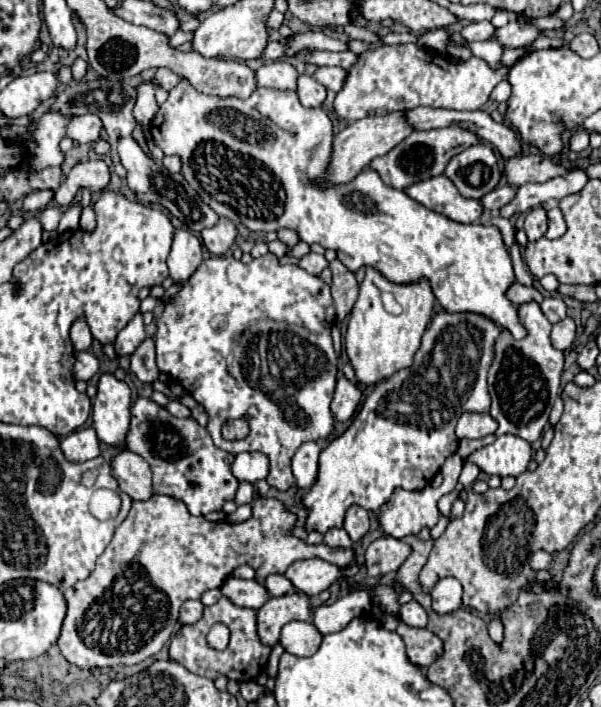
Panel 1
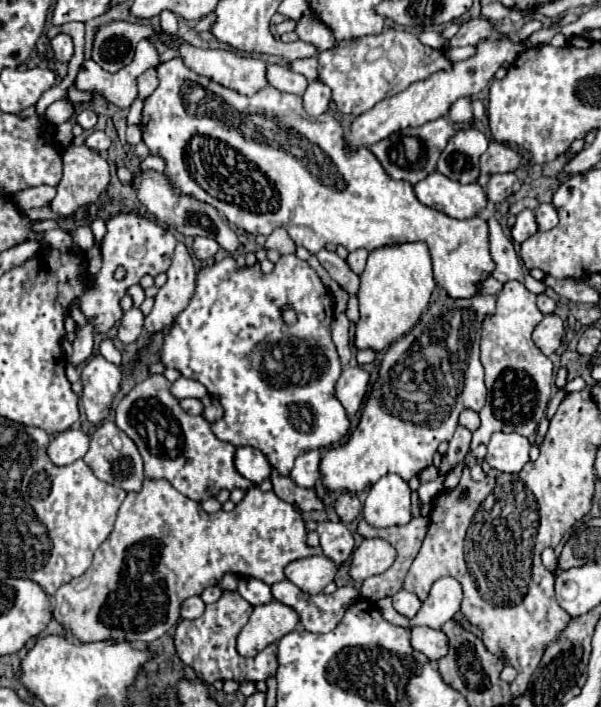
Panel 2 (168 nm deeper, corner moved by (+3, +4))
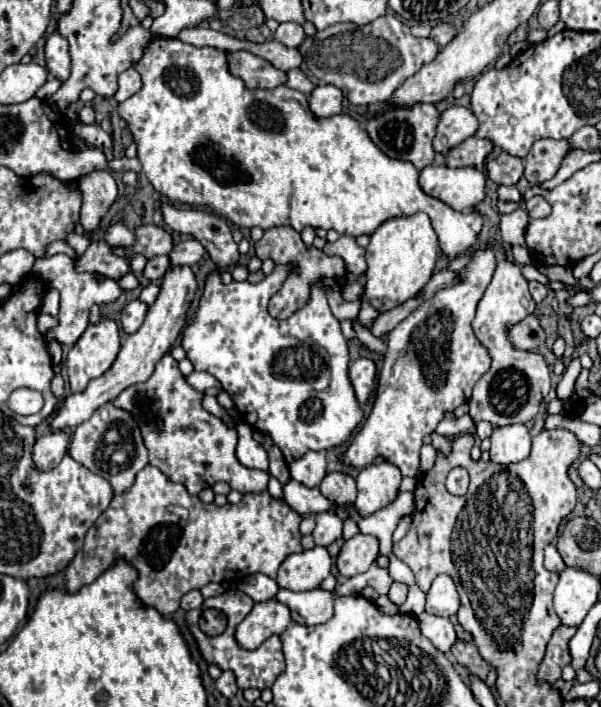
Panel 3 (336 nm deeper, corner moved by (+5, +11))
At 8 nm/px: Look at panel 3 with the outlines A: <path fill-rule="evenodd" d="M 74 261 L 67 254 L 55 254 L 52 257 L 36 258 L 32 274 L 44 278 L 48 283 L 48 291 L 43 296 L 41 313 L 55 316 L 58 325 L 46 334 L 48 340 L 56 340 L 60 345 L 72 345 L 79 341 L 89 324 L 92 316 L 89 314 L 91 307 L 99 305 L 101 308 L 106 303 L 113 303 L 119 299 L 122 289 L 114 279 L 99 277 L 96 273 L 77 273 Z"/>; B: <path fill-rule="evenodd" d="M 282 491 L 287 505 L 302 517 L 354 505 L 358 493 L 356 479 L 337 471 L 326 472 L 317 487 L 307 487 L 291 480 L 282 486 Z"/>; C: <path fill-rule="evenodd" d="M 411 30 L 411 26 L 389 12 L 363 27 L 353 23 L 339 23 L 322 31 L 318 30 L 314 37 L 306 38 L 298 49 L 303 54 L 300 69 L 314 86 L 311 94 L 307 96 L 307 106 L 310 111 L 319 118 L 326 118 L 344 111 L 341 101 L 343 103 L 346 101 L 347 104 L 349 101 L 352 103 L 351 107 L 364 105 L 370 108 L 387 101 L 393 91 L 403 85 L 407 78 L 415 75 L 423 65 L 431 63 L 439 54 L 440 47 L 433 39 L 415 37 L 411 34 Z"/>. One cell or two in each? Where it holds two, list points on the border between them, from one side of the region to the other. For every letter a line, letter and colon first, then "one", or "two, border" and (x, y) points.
A: two, border (49, 287), (56, 288), (59, 293), (57, 316)
B: two, border (318, 486), (318, 489), (338, 507)
C: two, border (314, 86), (323, 83), (334, 84), (341, 91), (345, 100)

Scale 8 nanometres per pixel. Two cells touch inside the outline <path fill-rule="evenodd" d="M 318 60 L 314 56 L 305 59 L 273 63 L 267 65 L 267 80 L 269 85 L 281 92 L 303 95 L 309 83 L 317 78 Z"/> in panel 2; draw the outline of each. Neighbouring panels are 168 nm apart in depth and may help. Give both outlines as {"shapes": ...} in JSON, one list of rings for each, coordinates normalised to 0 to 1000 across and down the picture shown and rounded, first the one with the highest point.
{"shapes":[[[[522,79],[499,85],[479,86],[476,89],[479,92],[479,96],[483,96],[483,99],[488,99],[488,102],[504,105],[514,117],[524,115],[527,110],[529,85]]],[[[478,89],[444,92],[443,106],[448,120],[479,133],[504,134],[514,122],[511,110],[483,99]]]]}

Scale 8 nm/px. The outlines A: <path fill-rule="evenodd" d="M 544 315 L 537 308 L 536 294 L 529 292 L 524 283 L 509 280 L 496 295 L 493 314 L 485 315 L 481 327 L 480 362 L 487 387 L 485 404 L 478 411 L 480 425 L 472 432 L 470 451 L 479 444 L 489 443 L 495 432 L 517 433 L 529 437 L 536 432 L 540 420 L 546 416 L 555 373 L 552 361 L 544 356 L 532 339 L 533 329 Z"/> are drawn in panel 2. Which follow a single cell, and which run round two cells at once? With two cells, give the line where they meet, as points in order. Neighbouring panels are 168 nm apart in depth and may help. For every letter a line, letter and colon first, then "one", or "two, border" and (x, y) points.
A: one

